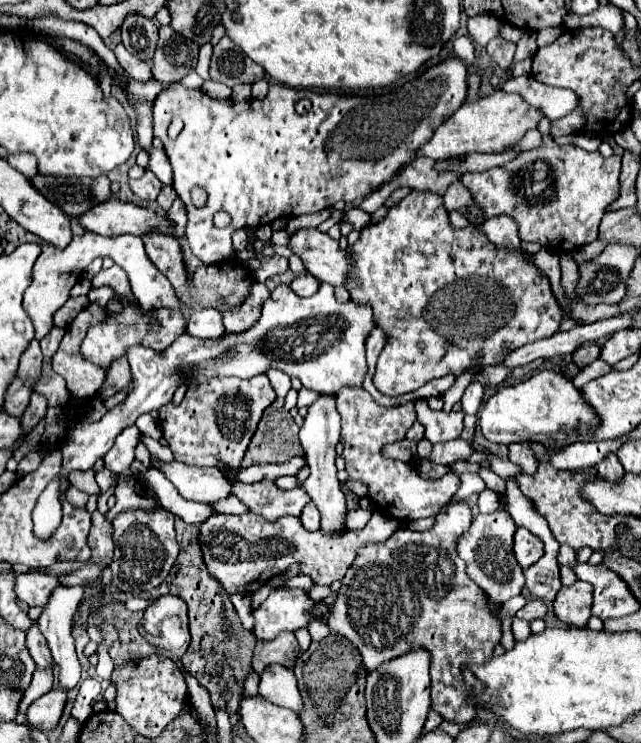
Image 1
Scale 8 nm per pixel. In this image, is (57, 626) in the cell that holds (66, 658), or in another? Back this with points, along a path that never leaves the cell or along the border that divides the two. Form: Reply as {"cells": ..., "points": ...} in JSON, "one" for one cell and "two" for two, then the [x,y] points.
{"cells":"one","points":[[66,642]]}

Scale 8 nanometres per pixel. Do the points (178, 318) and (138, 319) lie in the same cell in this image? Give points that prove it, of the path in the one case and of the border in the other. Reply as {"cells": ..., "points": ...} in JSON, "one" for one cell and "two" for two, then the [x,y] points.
{"cells":"two","points":[[143,346],[143,342],[147,334],[157,333],[159,332],[159,330],[161,330],[161,323],[154,317],[152,311]]}

